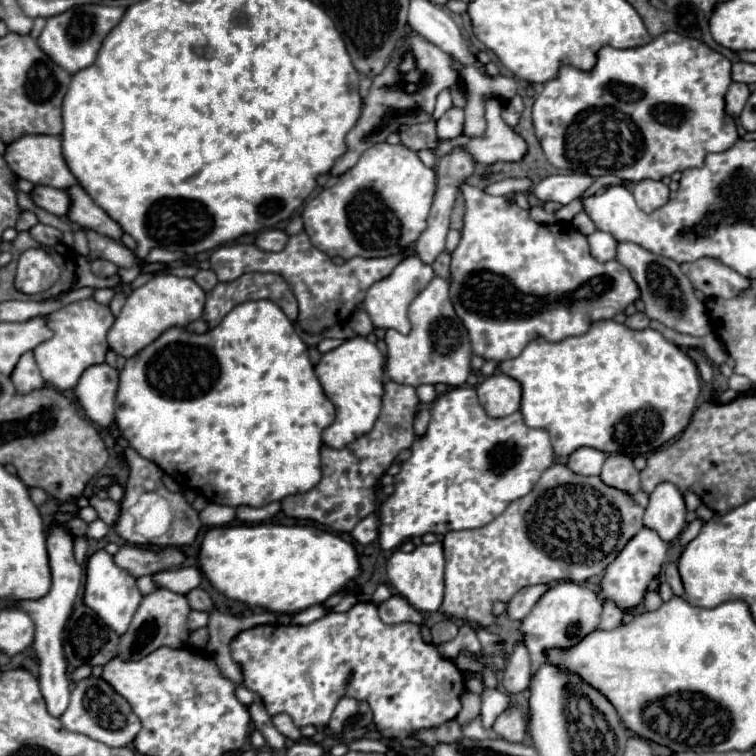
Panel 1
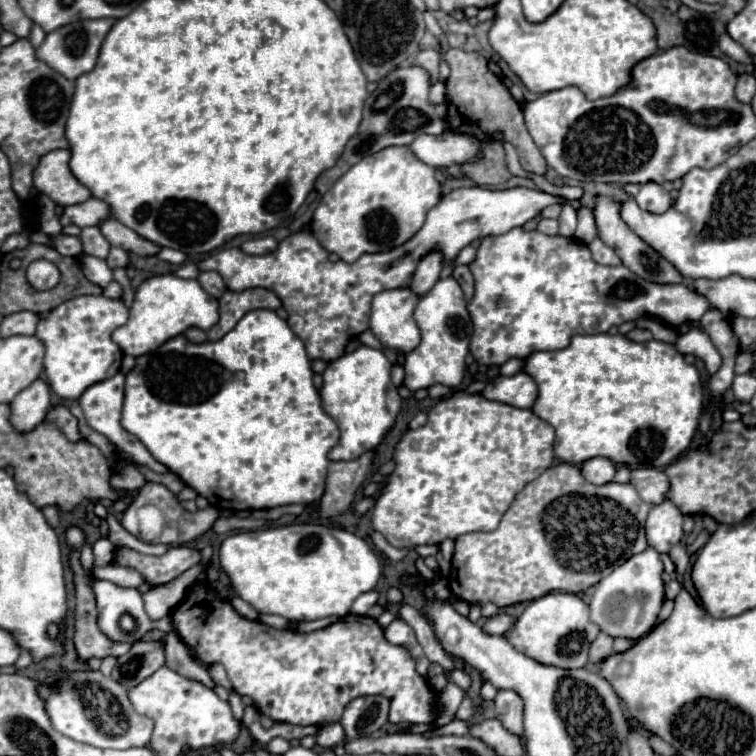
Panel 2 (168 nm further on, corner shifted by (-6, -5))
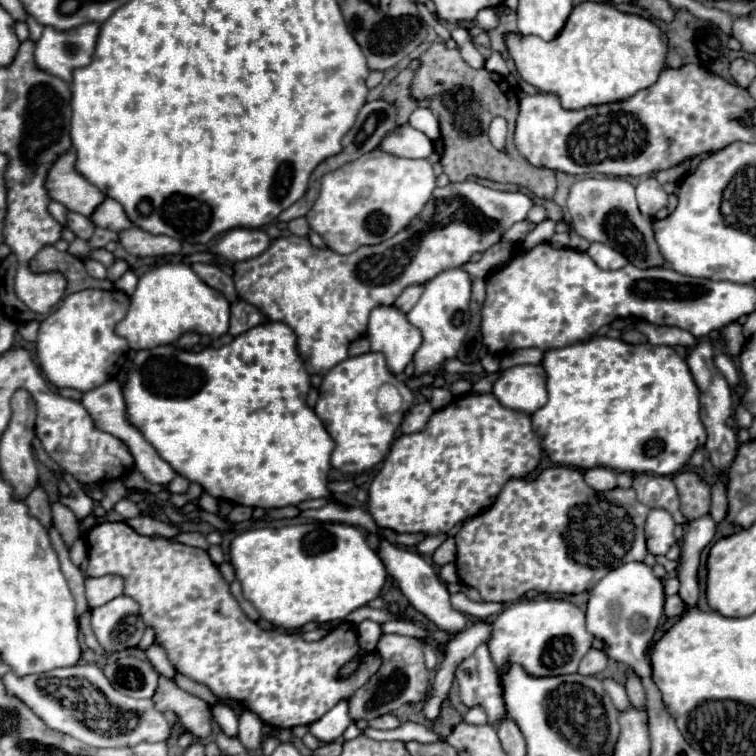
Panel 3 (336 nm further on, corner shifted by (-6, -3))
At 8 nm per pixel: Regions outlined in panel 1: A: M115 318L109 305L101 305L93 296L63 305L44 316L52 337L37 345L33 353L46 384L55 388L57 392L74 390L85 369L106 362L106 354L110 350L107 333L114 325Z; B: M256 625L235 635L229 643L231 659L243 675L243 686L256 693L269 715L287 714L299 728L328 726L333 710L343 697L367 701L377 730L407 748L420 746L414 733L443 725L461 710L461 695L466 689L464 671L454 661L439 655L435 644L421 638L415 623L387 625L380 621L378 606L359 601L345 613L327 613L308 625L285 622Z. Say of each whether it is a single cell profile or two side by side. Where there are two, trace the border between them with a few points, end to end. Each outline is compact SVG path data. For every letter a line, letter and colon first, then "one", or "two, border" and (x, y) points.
A: one
B: one

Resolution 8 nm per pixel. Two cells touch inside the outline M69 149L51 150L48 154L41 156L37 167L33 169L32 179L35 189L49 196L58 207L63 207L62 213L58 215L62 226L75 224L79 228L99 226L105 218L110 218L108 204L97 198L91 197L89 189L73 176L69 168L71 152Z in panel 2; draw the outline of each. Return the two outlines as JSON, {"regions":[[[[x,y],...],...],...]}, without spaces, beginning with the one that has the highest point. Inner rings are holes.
{"regions":[[[[56,149],[44,154],[32,173],[35,189],[49,196],[58,207],[79,204],[91,197],[89,189],[73,176],[69,168],[69,151]]],[[[90,197],[79,204],[63,207],[62,213],[58,215],[62,226],[75,224],[79,228],[99,226],[105,218],[110,218],[108,204],[94,197]]]]}

